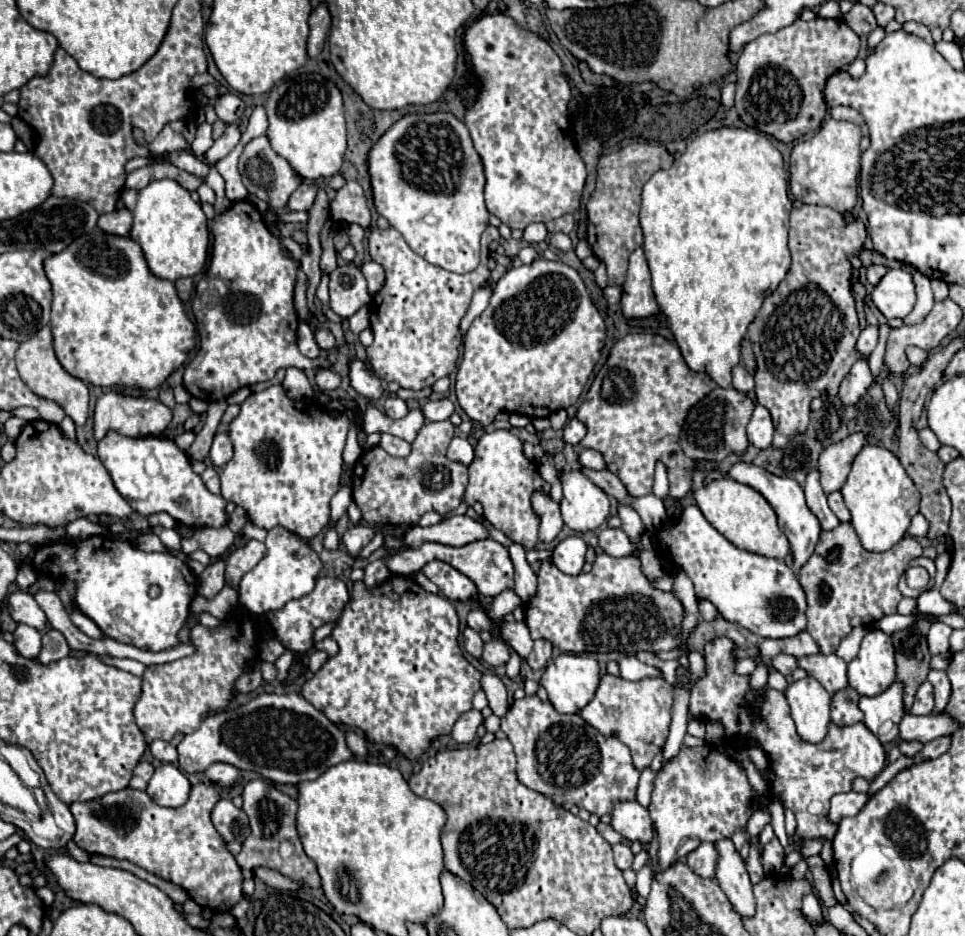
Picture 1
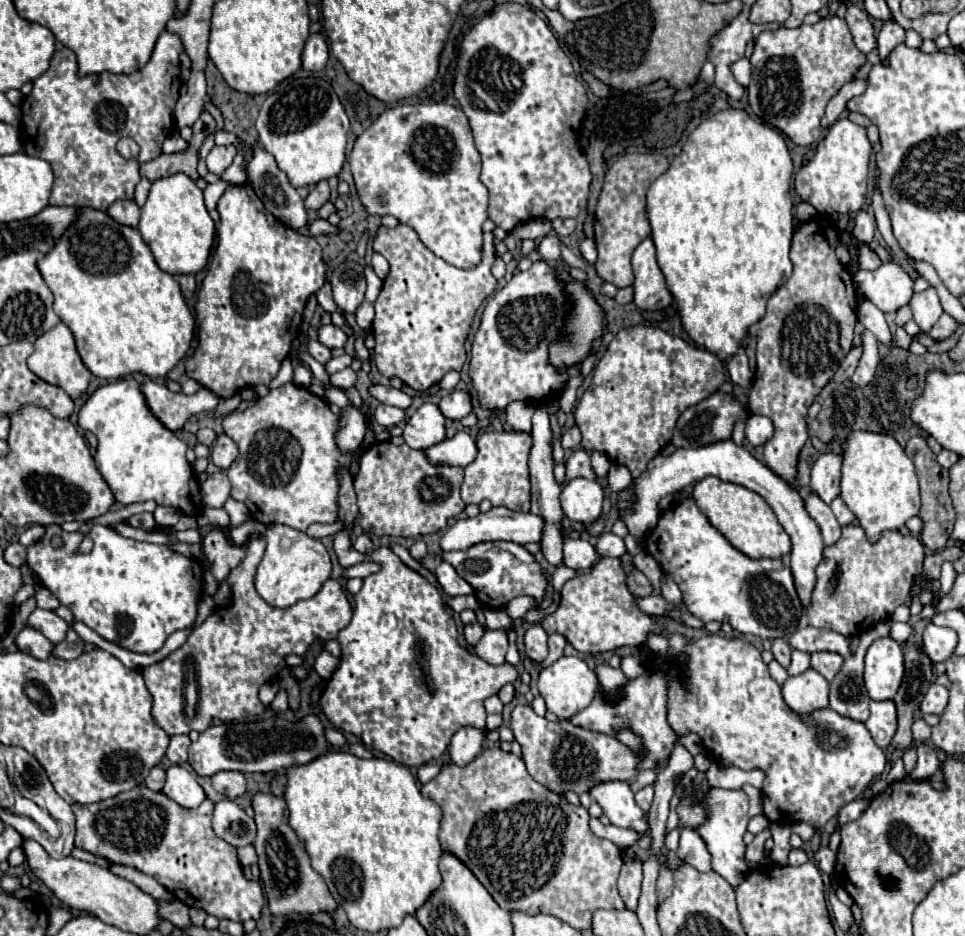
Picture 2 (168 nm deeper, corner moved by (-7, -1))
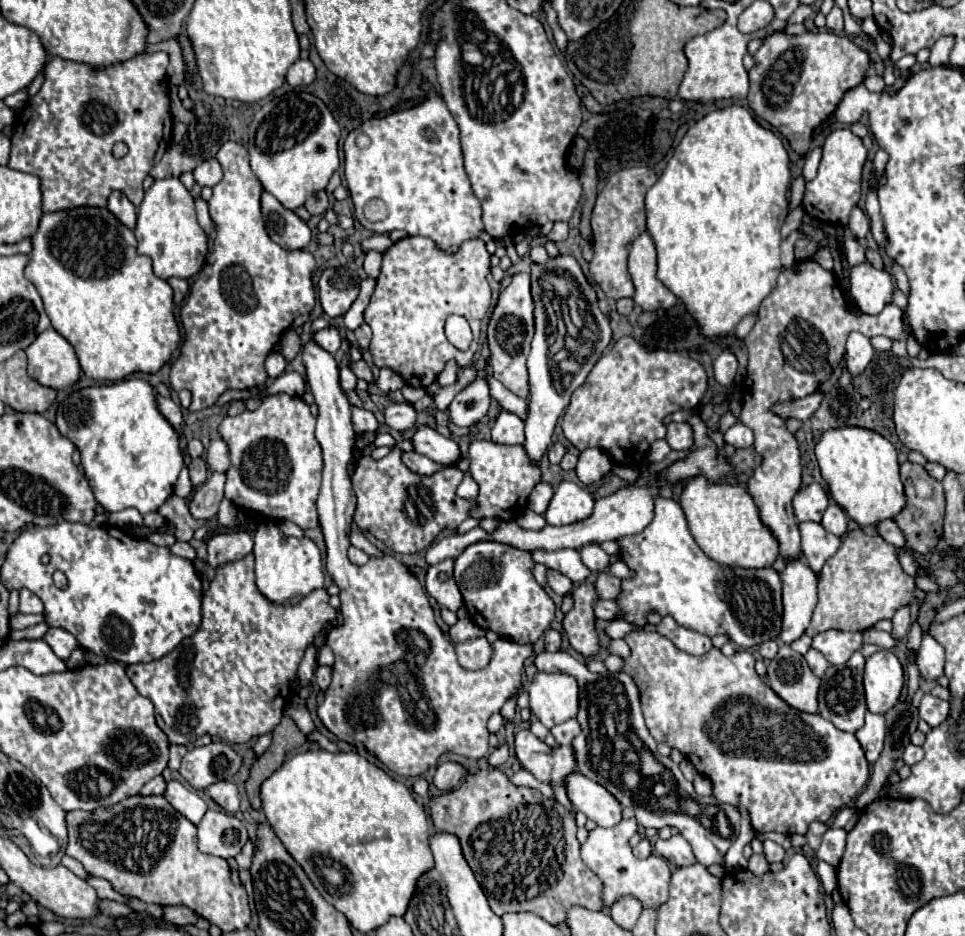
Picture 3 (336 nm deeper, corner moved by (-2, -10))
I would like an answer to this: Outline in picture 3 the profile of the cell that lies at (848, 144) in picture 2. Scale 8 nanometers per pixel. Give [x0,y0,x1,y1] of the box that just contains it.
[802,128,866,224]

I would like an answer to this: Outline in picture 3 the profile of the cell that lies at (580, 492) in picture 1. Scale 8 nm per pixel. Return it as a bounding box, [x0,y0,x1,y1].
[544,482,594,526]

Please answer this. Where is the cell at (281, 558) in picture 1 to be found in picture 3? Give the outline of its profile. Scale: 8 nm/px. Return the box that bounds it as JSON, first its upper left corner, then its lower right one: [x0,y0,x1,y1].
[254,522,324,604]

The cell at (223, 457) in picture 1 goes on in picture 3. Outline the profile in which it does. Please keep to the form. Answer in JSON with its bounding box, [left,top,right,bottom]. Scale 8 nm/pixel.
[206,440,230,472]

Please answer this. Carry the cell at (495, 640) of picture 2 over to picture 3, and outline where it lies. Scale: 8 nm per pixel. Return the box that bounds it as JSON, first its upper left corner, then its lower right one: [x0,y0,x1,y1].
[454,638,492,670]

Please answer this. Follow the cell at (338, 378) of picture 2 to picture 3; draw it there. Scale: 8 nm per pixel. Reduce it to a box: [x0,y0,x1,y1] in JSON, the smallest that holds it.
[340,366,358,390]

